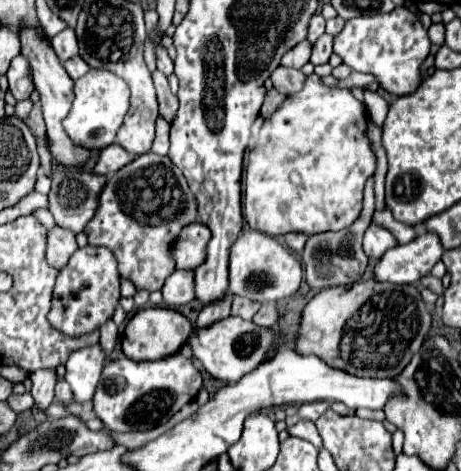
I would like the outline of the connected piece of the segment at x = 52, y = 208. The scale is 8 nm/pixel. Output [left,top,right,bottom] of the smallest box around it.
[49,168,107,234]

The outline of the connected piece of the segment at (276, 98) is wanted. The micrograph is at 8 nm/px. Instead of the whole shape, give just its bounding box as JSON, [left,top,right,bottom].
[261,90,287,120]

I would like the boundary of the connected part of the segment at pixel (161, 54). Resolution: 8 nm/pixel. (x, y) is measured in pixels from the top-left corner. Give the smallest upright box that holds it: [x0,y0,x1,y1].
[157,46,173,76]

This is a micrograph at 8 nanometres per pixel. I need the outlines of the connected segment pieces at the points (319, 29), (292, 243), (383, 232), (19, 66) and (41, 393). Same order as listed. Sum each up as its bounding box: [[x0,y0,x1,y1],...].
[[309,14,325,42],[283,232,307,252],[363,224,397,258],[7,54,35,100],[31,370,57,410]]

